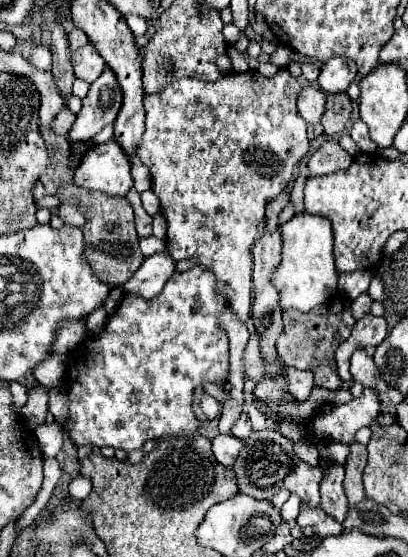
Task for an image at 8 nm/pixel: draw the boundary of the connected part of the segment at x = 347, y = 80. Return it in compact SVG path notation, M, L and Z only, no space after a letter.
M332 57L322 65L318 85L326 93L342 93L358 75L356 63L348 57Z

